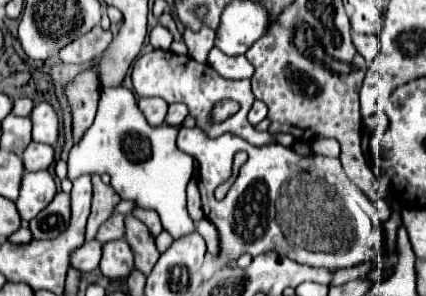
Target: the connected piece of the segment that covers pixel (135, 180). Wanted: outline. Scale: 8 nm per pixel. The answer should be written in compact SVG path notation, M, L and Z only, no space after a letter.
M123 86L103 88L95 122L85 132L83 140L75 144L67 158L67 178L75 180L85 170L103 170L111 176L113 190L123 198L135 202L135 208L155 210L163 230L173 238L181 238L195 230L185 206L185 188L193 174L193 158L181 152L175 144L177 130L173 126L153 128L137 108L135 94Z

